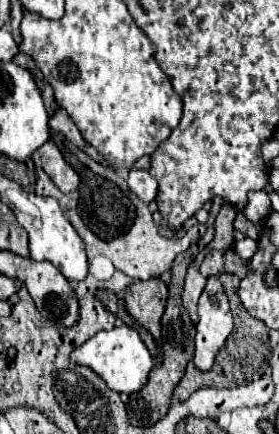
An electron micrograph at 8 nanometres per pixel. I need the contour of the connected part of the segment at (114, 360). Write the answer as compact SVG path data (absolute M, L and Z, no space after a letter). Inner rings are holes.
M128 325L114 327L112 331L100 331L98 335L94 335L84 345L80 345L72 351L72 361L94 369L112 391L126 393L126 395L138 393L148 383L148 375L154 367L150 351L142 343L138 331Z

